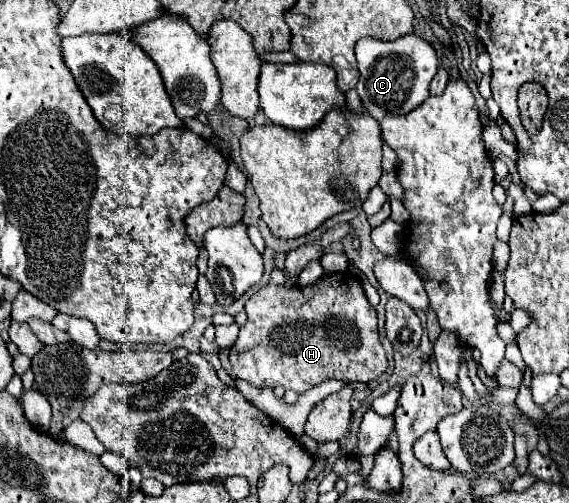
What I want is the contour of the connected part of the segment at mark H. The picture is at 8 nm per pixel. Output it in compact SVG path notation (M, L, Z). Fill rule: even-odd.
M351 272L325 274L319 282L303 288L267 284L245 302L245 312L249 320L241 328L235 344L231 346L229 362L233 366L235 376L247 380L251 386L257 388L283 386L285 390L301 394L331 378L367 384L379 378L387 368L387 358L377 330L377 312L367 302L361 280Z

